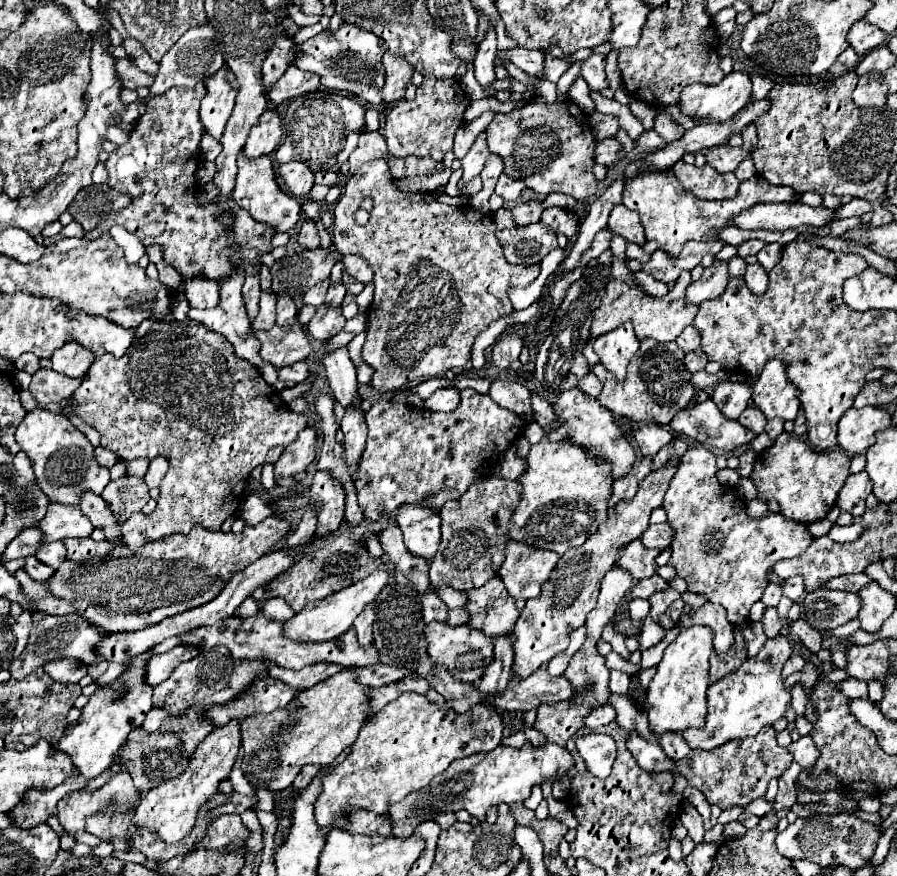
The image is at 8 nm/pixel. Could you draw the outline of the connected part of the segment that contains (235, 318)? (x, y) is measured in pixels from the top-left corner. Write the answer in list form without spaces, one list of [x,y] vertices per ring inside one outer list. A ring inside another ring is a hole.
[[[238,270],[238,274],[234,278],[228,278],[226,282],[220,282],[220,304],[214,308],[214,310],[190,310],[188,312],[188,318],[196,320],[196,322],[202,322],[206,324],[210,330],[222,334],[224,338],[228,338],[228,342],[234,346],[236,350],[236,356],[242,358],[242,360],[248,360],[254,368],[260,370],[262,378],[274,386],[276,380],[278,380],[278,372],[274,366],[270,366],[270,362],[262,360],[260,354],[258,354],[258,348],[260,348],[260,342],[258,338],[252,334],[252,328],[250,328],[250,320],[246,316],[246,308],[244,308],[244,300],[242,300],[242,270]]]

